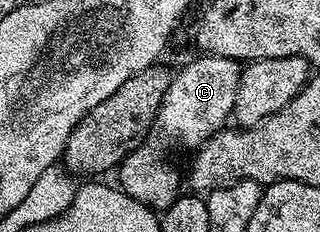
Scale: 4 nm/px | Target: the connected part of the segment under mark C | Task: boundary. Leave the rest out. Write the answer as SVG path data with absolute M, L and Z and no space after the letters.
M197 54L186 68L175 72L167 86L167 94L163 94L155 130L119 165L121 191L154 210L164 210L177 201L182 191L181 176L176 166L165 157L165 140L169 144L182 144L188 150L196 150L226 127L228 120L225 119L230 119L233 104L237 101L242 71L242 65L231 58Z

